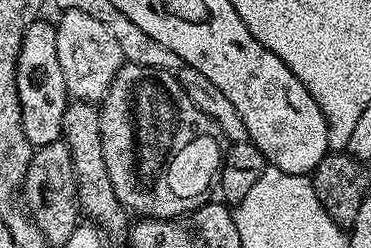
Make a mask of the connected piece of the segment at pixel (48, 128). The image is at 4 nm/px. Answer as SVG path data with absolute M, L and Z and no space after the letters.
M39 19L26 28L22 40L22 50L18 56L18 98L22 108L22 126L24 135L28 135L31 146L47 145L59 140L62 136L62 115L68 104L68 92L64 81L64 74L60 69L59 56L56 53L56 29L45 19Z

